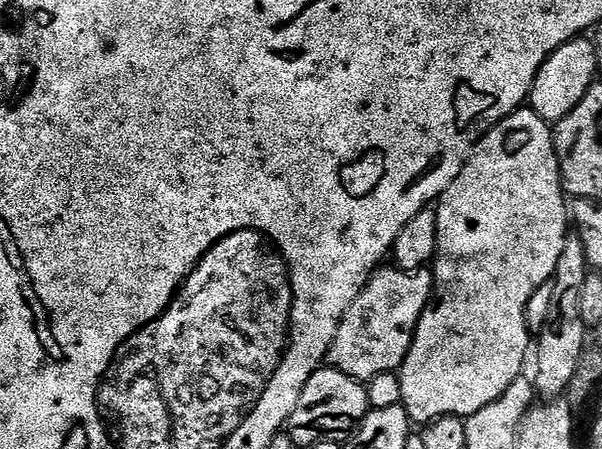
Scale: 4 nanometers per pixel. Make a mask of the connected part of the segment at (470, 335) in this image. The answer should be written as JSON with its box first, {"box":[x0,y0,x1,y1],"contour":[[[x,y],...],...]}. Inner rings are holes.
{"box":[398,107,570,427],"contour":[[[521,107],[515,113],[511,113],[505,121],[497,123],[477,143],[476,148],[468,157],[468,162],[462,167],[458,179],[454,179],[454,183],[450,183],[450,187],[435,206],[435,210],[438,219],[438,243],[434,258],[434,300],[431,302],[430,308],[422,315],[410,351],[398,370],[402,383],[403,407],[408,412],[409,419],[420,427],[427,425],[429,421],[437,421],[440,417],[466,419],[470,415],[482,411],[482,407],[497,401],[520,377],[525,361],[529,360],[528,305],[535,293],[555,278],[558,259],[562,259],[562,251],[570,236],[570,205],[566,200],[564,185],[560,182],[560,164],[556,158],[553,126],[542,120],[530,107]]]}

